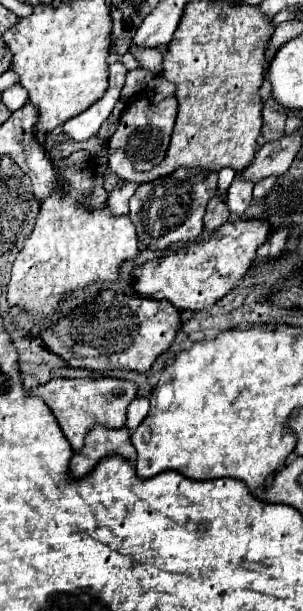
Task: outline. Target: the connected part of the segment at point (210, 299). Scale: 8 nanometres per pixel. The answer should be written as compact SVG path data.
M234 220L220 226L212 236L202 242L190 244L186 250L176 254L156 258L134 270L134 288L136 292L154 298L170 300L178 310L202 312L210 310L220 298L224 298L232 288L236 288L244 274L250 268L250 262L256 258L258 246L262 246L272 228L266 220Z

